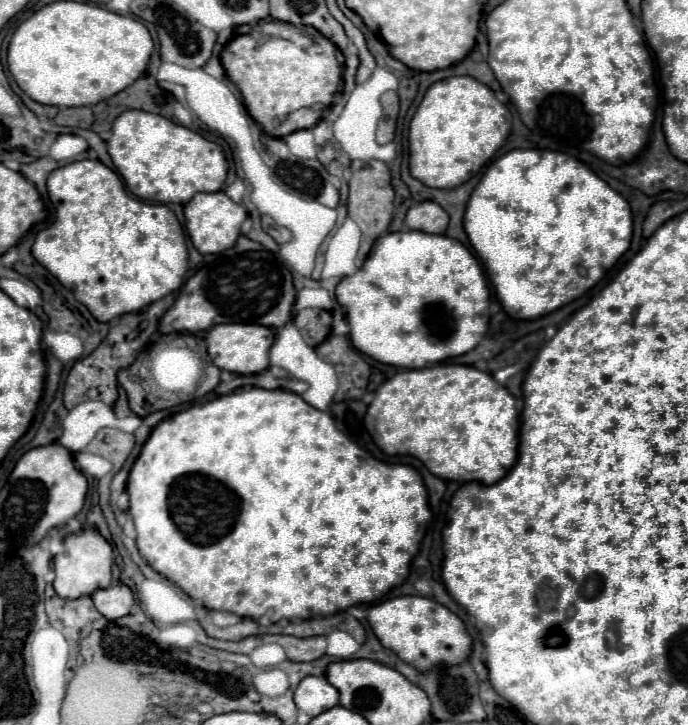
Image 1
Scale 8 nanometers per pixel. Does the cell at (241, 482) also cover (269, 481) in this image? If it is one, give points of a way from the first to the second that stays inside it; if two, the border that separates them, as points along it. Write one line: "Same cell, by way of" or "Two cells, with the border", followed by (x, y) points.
Same cell, by way of (255, 479)

